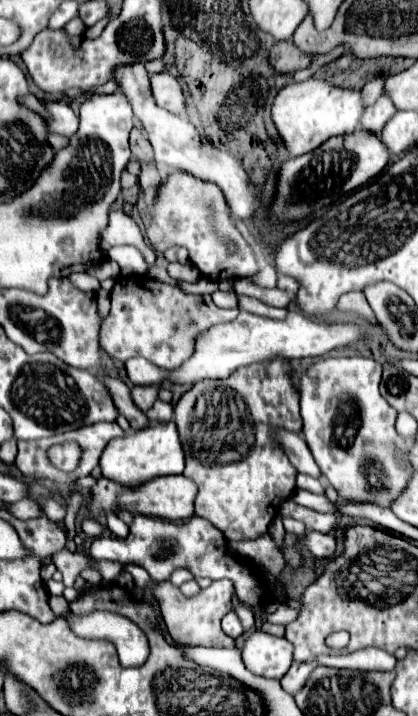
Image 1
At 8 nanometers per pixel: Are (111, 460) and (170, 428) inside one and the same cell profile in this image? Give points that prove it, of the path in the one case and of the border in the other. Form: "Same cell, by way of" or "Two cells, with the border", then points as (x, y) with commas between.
Same cell, by way of (139, 454), (156, 456)

